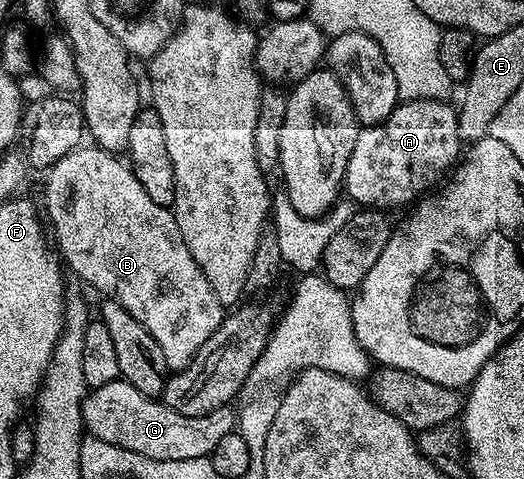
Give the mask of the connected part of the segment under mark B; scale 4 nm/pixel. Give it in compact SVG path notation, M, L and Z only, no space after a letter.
M97 146L86 147L64 154L64 158L45 173L44 210L50 214L48 222L54 226L53 237L55 234L58 238L57 251L65 265L84 283L99 288L103 297L120 302L120 306L156 338L171 373L182 372L192 358L196 358L200 346L221 326L224 305L216 298L212 286L208 286L208 278L204 278L200 266L196 266L196 258L192 258L188 246L184 246L184 234L180 234L180 226L176 226L173 211L152 202L125 159Z

